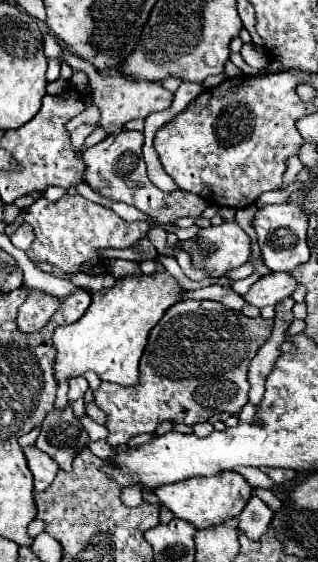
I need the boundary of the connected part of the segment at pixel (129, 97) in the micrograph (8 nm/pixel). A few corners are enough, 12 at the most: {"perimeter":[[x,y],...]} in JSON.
{"perimeter":[[70,51],[60,59],[90,79],[98,125],[114,135],[172,105],[160,83],[100,73]]}

